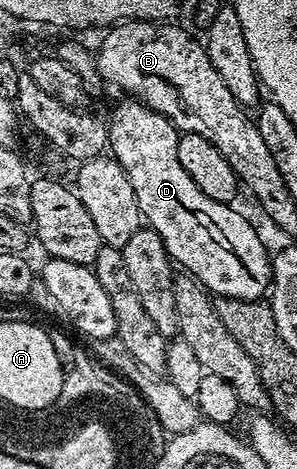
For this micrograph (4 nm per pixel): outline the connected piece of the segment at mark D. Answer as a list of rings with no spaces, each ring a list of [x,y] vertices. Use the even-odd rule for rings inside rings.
[[[121,98],[113,108],[113,117],[108,117],[107,127],[108,151],[131,178],[144,223],[156,230],[170,257],[214,297],[262,299],[273,278],[270,249],[265,249],[252,222],[236,212],[233,204],[207,198],[191,182],[191,174],[179,166],[177,127],[136,98]]]

